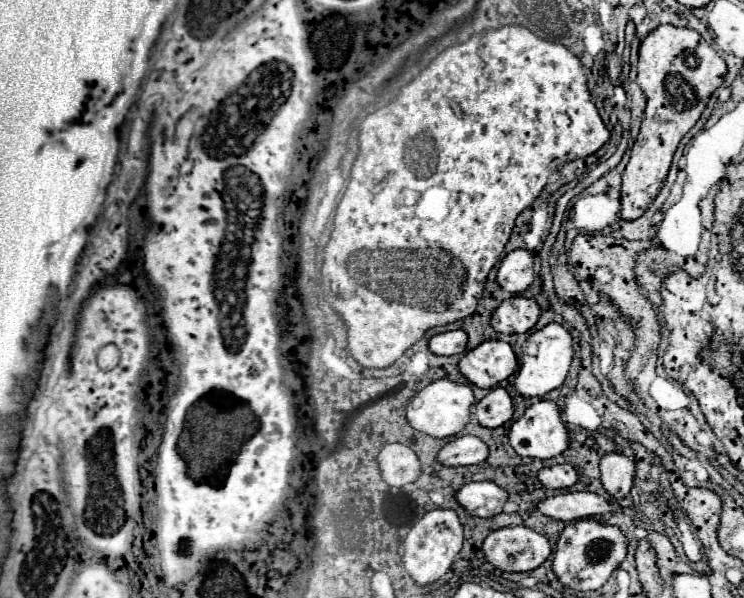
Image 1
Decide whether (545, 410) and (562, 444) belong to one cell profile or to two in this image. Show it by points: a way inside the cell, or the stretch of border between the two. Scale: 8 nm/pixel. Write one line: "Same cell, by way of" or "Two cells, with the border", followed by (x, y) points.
Same cell, by way of (559, 432)

